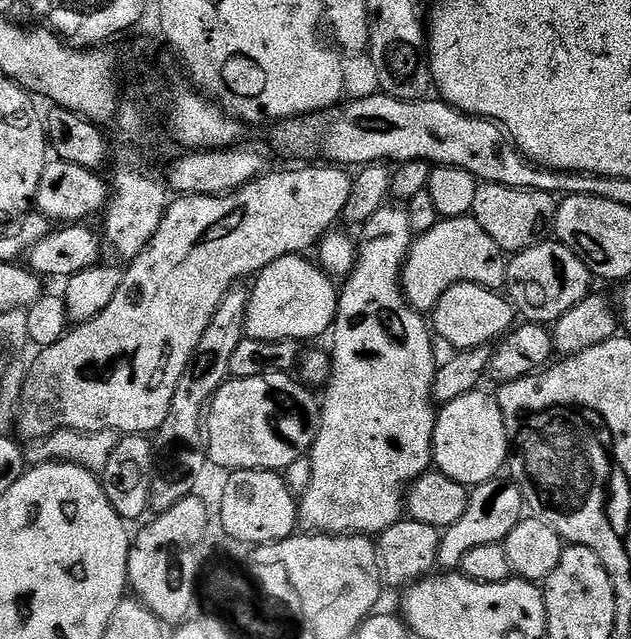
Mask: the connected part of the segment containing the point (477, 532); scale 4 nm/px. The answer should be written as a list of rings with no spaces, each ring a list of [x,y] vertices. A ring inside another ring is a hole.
[[[495,478],[483,484],[473,485],[464,514],[441,533],[437,567],[446,574],[461,569],[464,554],[468,554],[468,550],[472,550],[475,546],[502,544],[508,538],[508,534],[512,534],[512,530],[523,516],[522,495],[509,479]]]

